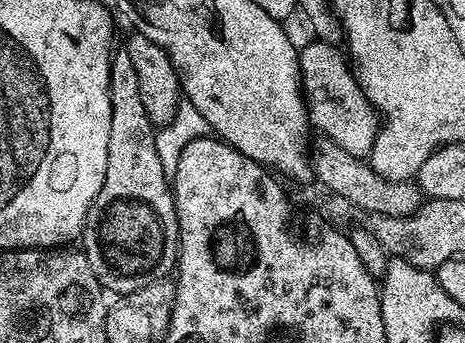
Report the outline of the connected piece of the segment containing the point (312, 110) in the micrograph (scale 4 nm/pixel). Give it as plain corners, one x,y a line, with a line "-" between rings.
314,42
299,53
299,74
303,77
303,94
307,101
307,115
314,127
337,146
360,158
370,157
379,133
381,117
336,45

